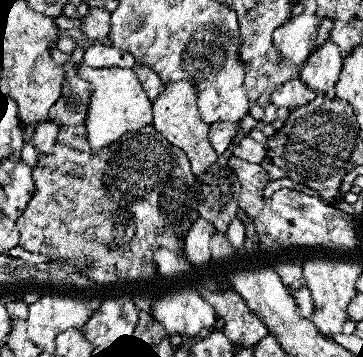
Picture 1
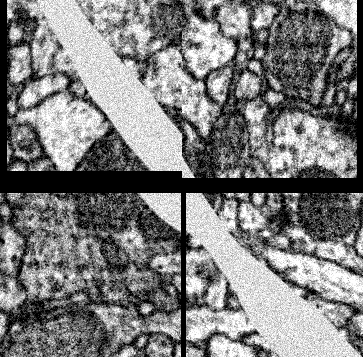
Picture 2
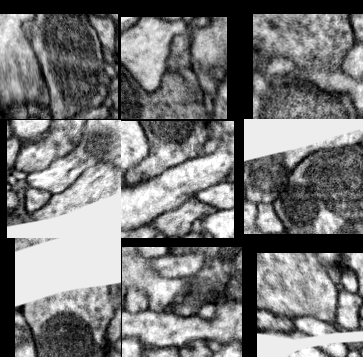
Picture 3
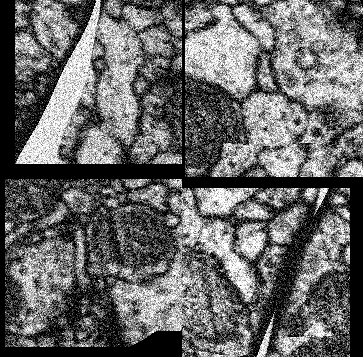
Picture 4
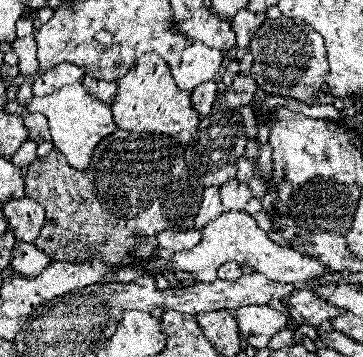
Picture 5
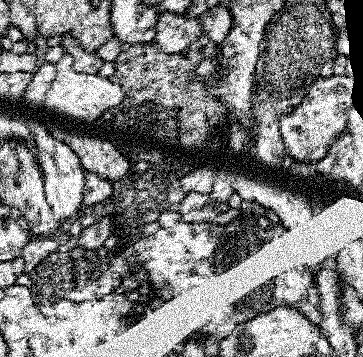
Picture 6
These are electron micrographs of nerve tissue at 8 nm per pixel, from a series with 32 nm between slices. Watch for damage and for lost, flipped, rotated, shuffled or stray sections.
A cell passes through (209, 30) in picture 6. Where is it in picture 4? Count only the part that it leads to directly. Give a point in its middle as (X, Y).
(251, 238)

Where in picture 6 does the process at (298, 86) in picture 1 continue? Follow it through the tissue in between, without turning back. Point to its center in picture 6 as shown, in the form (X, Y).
(36, 250)

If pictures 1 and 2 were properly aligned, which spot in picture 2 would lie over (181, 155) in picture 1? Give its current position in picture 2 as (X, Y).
(185, 126)

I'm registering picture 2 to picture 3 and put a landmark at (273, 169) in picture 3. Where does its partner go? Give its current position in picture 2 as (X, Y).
(220, 137)

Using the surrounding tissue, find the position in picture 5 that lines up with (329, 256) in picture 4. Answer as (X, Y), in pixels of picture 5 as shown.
(78, 183)

